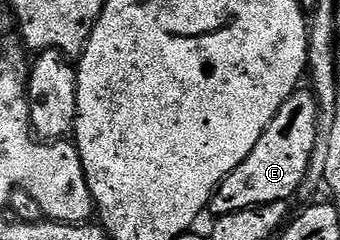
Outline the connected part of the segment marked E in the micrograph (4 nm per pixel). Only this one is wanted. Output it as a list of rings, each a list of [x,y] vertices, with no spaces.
[[[298,89],[293,95],[285,101],[282,109],[278,109],[278,113],[274,117],[274,121],[270,121],[270,125],[266,125],[266,133],[262,133],[262,137],[258,137],[258,145],[254,145],[254,149],[250,149],[250,157],[246,157],[246,161],[242,161],[242,165],[238,165],[238,169],[234,169],[234,173],[230,173],[218,185],[218,189],[212,194],[212,202],[210,204],[210,211],[213,211],[213,216],[219,217],[226,213],[238,213],[242,209],[250,209],[251,207],[261,207],[267,203],[279,203],[281,201],[291,200],[291,195],[295,193],[300,187],[300,182],[303,184],[308,177],[308,170],[312,164],[312,155],[318,150],[319,141],[322,139],[322,125],[320,129],[320,119],[322,120],[322,112],[320,109],[320,102],[316,100],[316,93],[311,89]]]

